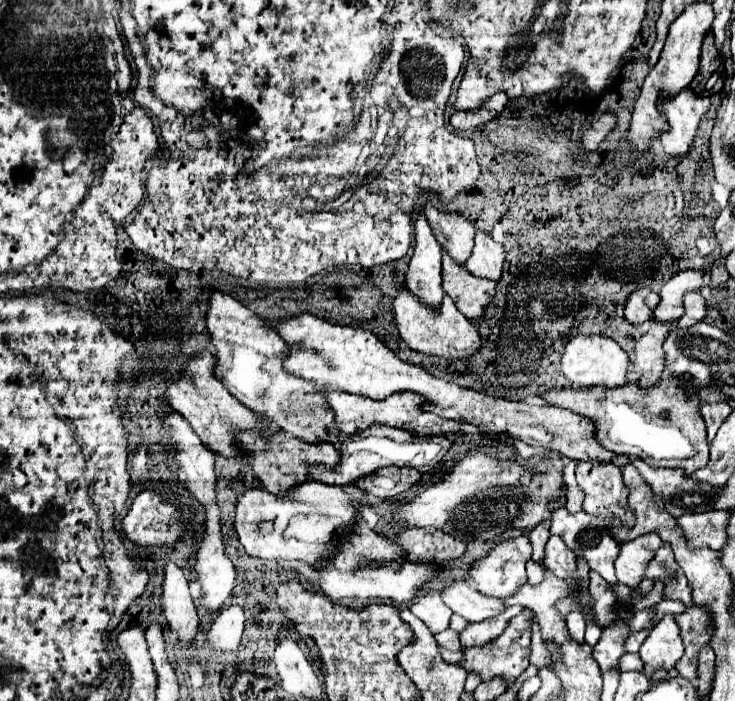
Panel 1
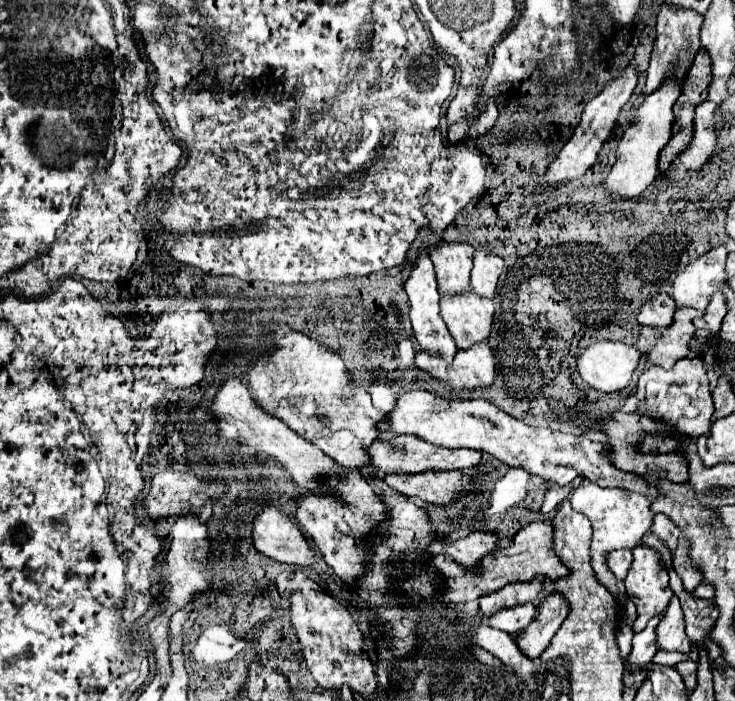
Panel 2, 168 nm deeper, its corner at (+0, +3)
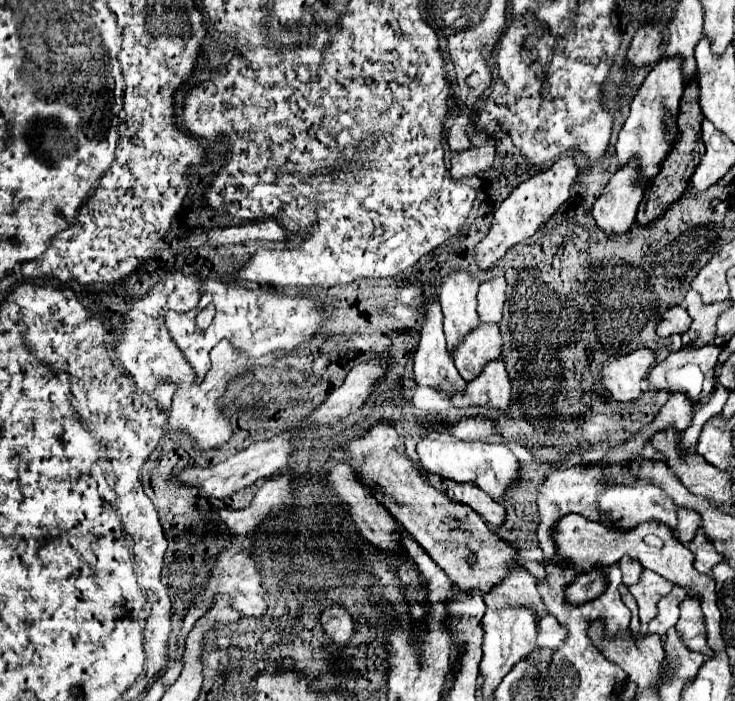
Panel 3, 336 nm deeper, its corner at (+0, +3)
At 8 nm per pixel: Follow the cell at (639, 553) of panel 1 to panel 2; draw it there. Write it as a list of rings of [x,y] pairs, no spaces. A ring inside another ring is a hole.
[[[634,547],[634,561],[628,577],[624,579],[626,593],[634,601],[638,609],[638,619],[634,623],[634,631],[642,631],[650,617],[654,613],[662,613],[670,599],[672,599],[672,589],[668,585],[666,569],[658,565],[658,557],[650,553],[646,547]]]

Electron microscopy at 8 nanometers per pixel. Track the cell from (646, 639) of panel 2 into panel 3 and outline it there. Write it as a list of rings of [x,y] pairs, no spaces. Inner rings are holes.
[[[674,587],[660,603],[658,603],[658,615],[646,625],[646,633],[658,633],[660,637],[666,637],[666,631],[676,625],[678,621],[678,605],[686,599],[686,593],[680,587]]]

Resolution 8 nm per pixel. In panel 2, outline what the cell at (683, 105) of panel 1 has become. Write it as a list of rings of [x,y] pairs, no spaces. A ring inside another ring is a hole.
[[[704,101],[698,105],[698,113],[694,119],[694,141],[690,143],[690,149],[686,149],[678,157],[678,165],[686,171],[698,173],[706,161],[716,151],[716,105],[710,101]]]

